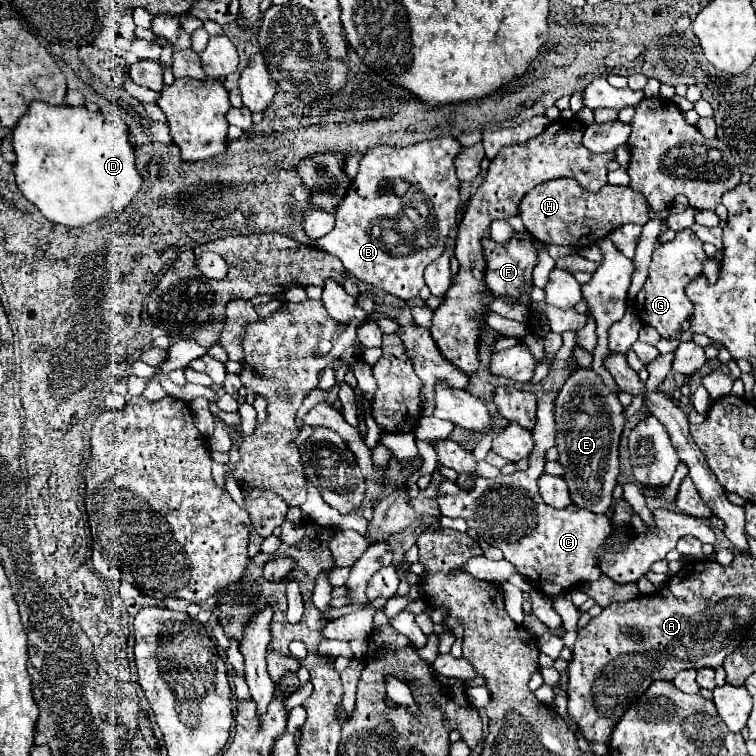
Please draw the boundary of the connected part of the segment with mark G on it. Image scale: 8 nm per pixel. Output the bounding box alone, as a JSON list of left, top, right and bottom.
[635,230,709,338]

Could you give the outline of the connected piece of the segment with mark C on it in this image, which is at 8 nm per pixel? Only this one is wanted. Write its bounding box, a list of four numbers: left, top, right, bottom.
[437,392,611,598]

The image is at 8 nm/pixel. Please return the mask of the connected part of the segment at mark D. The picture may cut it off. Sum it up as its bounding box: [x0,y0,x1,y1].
[13,102,143,228]

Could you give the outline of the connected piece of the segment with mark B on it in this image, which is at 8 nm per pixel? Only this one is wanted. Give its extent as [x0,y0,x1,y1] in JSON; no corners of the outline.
[317,138,463,300]

